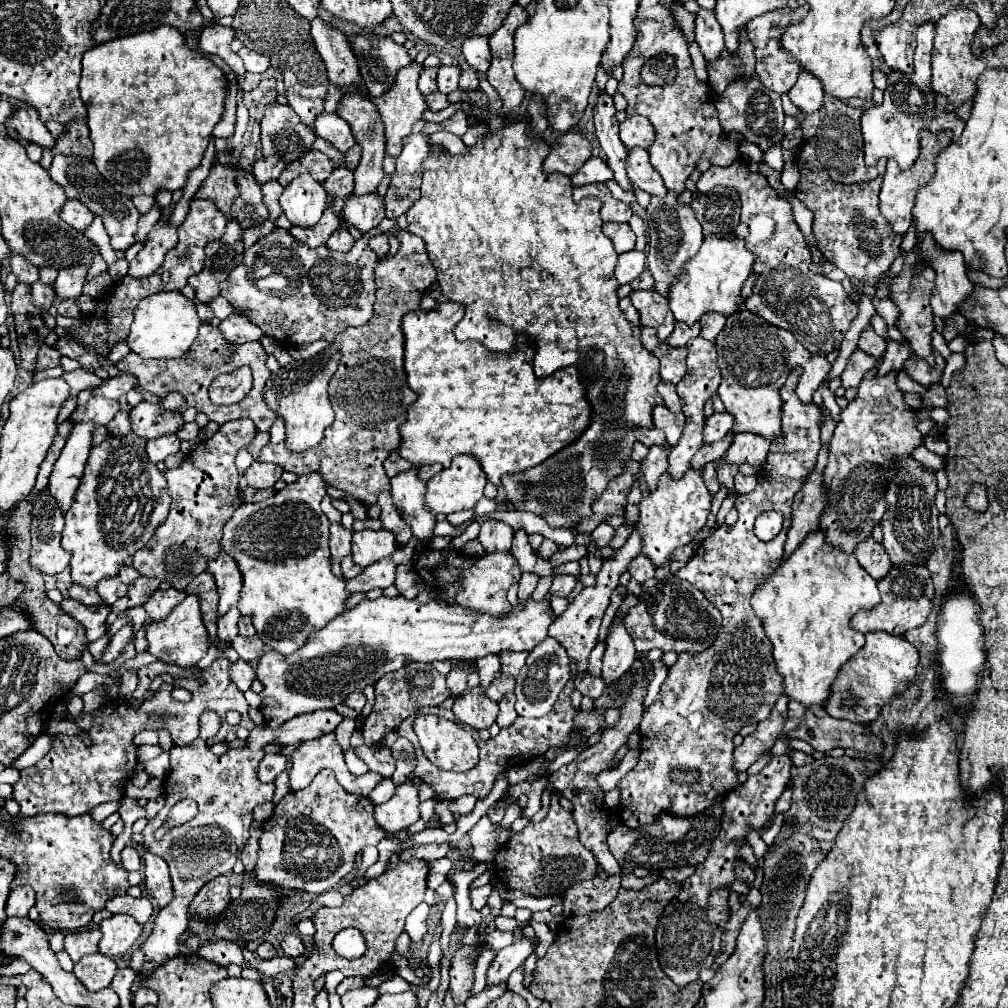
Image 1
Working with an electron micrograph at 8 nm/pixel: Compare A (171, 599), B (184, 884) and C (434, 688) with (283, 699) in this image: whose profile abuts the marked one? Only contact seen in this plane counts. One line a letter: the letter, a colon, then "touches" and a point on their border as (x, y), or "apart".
A: apart
B: touches (286, 721)
C: touches (400, 669)

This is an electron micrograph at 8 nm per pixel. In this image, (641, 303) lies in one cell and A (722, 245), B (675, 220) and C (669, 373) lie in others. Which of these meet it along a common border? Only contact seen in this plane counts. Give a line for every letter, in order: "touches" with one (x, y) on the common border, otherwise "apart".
A: touches (670, 309)
B: touches (659, 292)
C: touches (655, 331)

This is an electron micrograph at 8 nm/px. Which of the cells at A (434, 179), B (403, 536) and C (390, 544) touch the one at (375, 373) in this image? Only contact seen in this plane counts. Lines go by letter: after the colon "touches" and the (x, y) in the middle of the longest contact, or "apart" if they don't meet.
A: touches (426, 251)
B: touches (380, 493)
C: apart

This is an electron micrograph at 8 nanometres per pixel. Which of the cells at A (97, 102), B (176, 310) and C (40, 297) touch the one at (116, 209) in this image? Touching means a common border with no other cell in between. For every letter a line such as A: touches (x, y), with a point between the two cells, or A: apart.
A: touches (108, 181)
B: apart
C: apart

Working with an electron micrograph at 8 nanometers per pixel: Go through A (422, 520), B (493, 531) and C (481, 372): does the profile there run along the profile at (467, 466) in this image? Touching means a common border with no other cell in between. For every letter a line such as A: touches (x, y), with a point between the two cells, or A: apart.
A: touches (424, 500)
B: apart
C: touches (476, 458)

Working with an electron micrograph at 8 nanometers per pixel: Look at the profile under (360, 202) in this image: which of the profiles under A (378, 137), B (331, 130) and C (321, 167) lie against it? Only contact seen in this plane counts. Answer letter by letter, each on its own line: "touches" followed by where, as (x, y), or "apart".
A: touches (364, 193)
B: apart
C: apart

